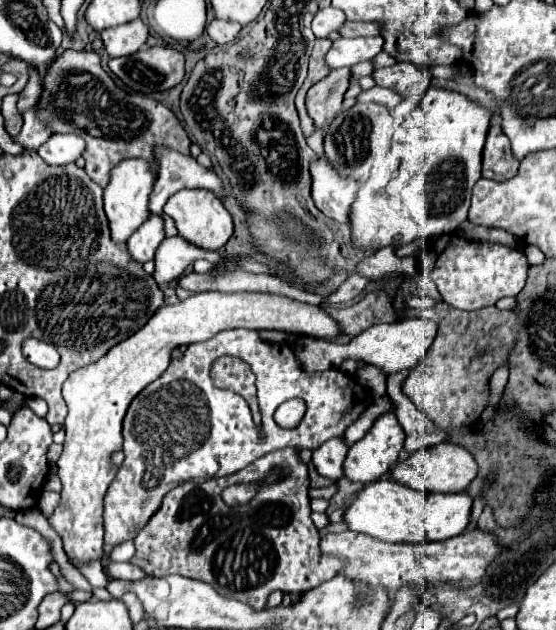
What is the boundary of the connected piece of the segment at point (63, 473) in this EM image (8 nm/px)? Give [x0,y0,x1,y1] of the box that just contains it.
[48,292,342,562]

